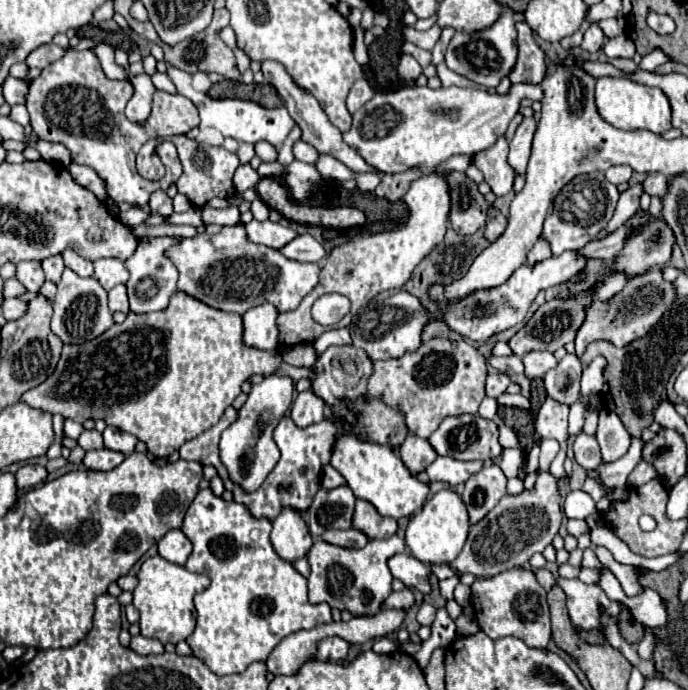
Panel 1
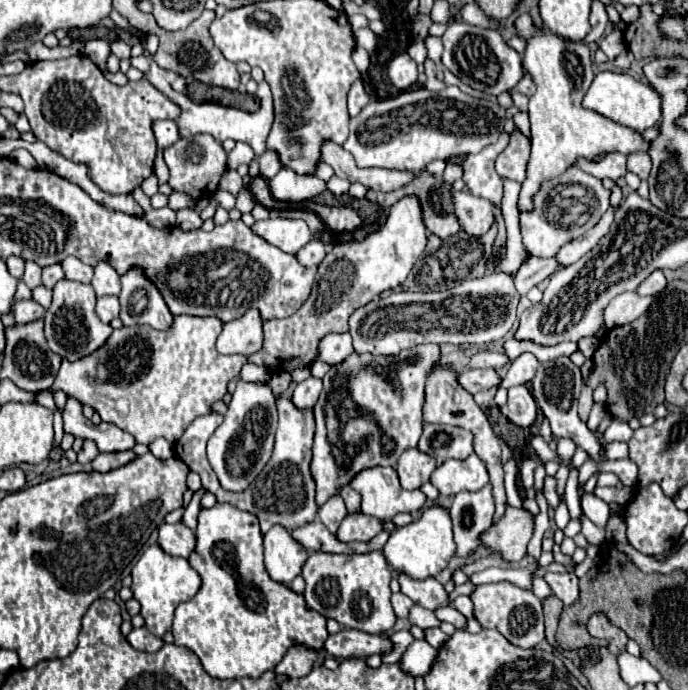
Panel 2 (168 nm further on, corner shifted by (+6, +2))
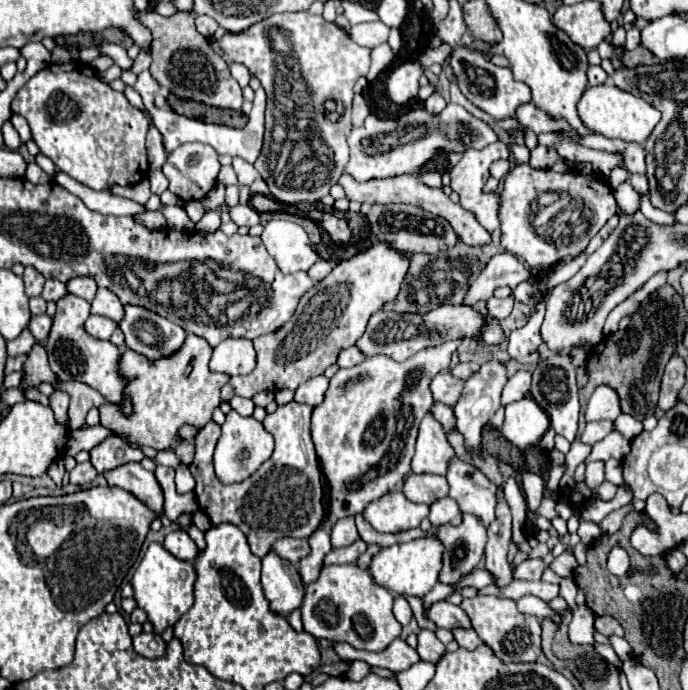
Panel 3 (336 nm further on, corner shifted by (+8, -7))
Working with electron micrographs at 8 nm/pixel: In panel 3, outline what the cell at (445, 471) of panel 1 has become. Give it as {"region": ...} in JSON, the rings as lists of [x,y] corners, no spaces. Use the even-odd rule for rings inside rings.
{"region":[[[452,459],[446,479],[450,485],[448,497],[458,503],[460,511],[480,517],[484,525],[490,525],[494,521],[496,487],[484,477],[484,473],[480,473],[470,463]]]}

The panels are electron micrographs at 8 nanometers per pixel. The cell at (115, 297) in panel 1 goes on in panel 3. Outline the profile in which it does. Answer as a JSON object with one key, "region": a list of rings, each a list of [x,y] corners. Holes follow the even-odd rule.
{"region":[[[90,315],[84,327],[86,327],[86,331],[88,331],[92,337],[110,339],[110,335],[116,331],[118,323],[112,321],[112,319],[108,319],[108,317],[102,317],[102,315]]]}

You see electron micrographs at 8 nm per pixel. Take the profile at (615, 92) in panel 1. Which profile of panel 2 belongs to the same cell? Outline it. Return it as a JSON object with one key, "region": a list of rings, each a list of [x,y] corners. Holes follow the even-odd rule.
{"region":[[[598,72],[592,80],[590,90],[586,92],[582,106],[588,110],[594,110],[606,118],[610,118],[616,124],[622,124],[626,128],[634,128],[638,132],[652,128],[660,120],[660,96],[654,88],[648,84],[642,84],[640,80],[628,76],[628,74],[616,74],[616,72]]]}

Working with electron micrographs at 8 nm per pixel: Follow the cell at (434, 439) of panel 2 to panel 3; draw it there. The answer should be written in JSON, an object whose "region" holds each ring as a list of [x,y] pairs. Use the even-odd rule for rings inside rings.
{"region":[[[426,415],[420,423],[420,433],[416,441],[416,453],[412,457],[414,473],[436,473],[446,475],[448,463],[454,457],[454,449],[448,445],[440,423],[432,415]]]}

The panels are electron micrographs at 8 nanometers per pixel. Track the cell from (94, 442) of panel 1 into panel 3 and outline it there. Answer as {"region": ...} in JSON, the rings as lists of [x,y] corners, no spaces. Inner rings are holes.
{"region":[[[90,461],[78,463],[78,465],[70,471],[70,483],[74,483],[74,485],[86,485],[86,483],[90,483],[96,475],[98,475],[98,471],[94,469],[94,465],[92,465]]]}

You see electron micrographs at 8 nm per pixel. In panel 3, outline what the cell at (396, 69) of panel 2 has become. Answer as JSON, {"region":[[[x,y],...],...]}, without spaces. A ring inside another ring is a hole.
{"region":[[[404,63],[404,65],[396,67],[386,81],[388,97],[396,105],[408,105],[408,103],[416,101],[420,75],[422,75],[422,69],[418,63]]]}

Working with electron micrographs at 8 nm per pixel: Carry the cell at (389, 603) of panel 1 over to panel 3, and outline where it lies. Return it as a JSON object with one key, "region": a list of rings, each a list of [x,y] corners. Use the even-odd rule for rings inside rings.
{"region":[[[400,595],[394,597],[394,617],[396,617],[402,625],[408,625],[410,619],[412,619],[412,609],[410,609],[410,605],[406,603],[406,599],[400,597]]]}

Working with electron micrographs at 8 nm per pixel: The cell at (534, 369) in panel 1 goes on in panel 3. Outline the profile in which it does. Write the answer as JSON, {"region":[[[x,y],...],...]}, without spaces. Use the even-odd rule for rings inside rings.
{"region":[[[524,369],[516,371],[516,373],[508,379],[508,383],[506,383],[504,391],[502,391],[502,405],[508,405],[508,403],[518,401],[520,397],[528,395],[530,383],[532,383],[532,373],[530,373],[530,371],[524,371]]]}

